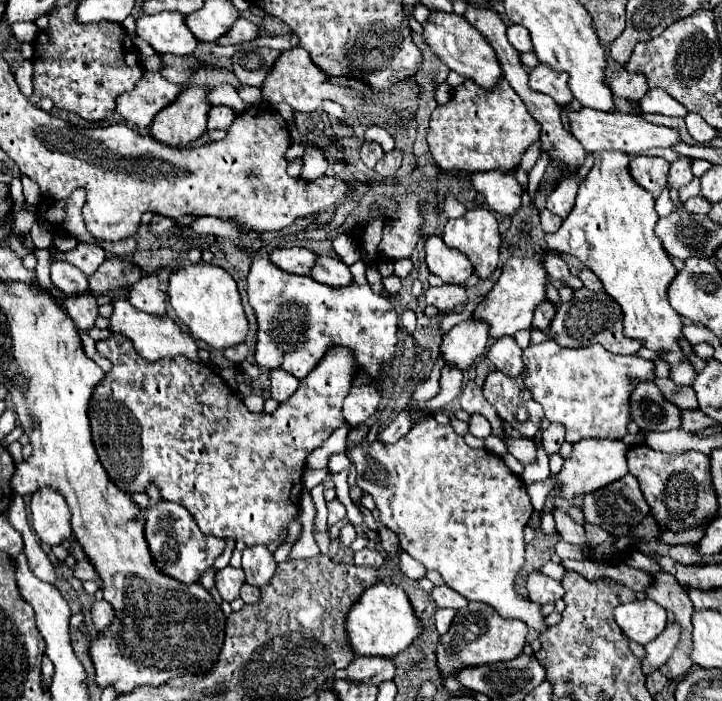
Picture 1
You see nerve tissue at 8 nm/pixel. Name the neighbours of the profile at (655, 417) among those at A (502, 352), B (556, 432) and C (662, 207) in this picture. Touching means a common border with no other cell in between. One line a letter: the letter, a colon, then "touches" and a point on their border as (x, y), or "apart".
A: apart
B: apart
C: apart

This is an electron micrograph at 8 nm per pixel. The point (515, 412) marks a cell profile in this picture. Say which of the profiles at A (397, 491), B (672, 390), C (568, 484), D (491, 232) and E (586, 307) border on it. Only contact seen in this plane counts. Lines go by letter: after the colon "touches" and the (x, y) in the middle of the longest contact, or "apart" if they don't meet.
A: apart
B: apart
C: apart
D: apart
E: apart

